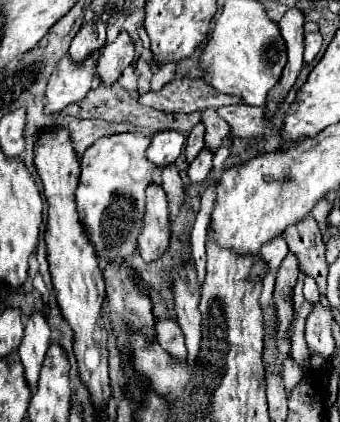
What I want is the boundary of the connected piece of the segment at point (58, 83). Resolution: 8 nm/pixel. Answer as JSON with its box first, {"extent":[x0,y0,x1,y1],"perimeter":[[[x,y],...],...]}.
{"extent":[46,53,98,115],"perimeter":[[[98,53],[84,63],[72,63],[66,55],[56,65],[46,87],[46,115],[58,115],[74,101],[80,101],[92,89],[92,73],[96,69]]]}

